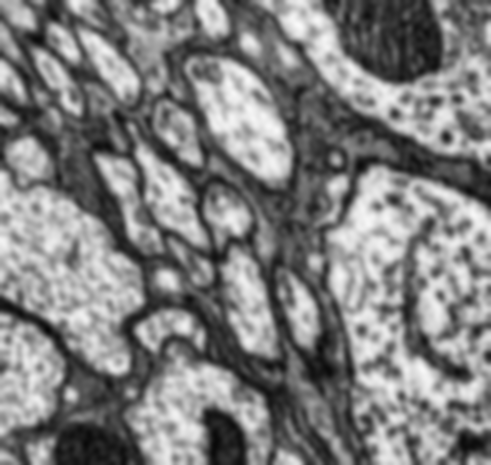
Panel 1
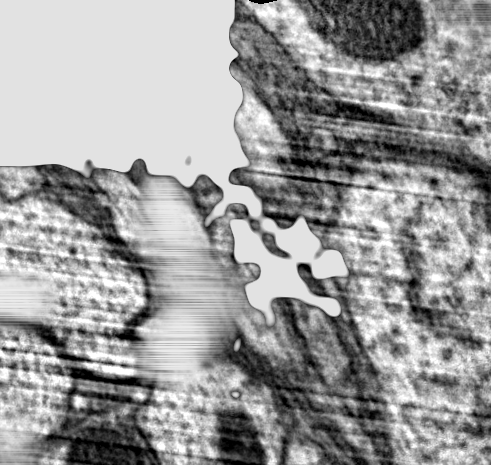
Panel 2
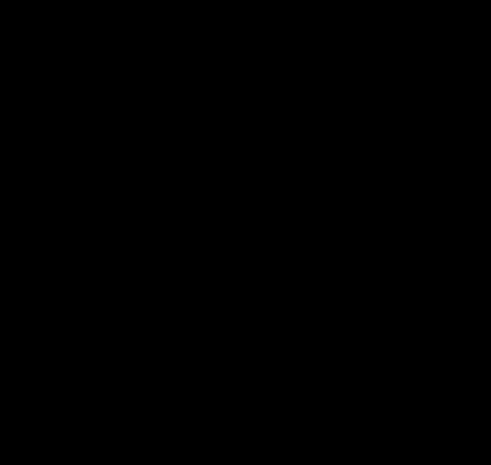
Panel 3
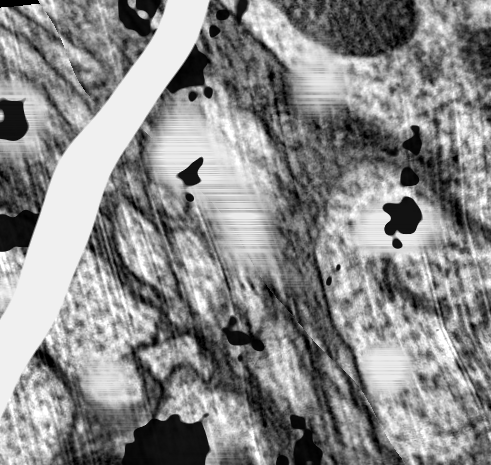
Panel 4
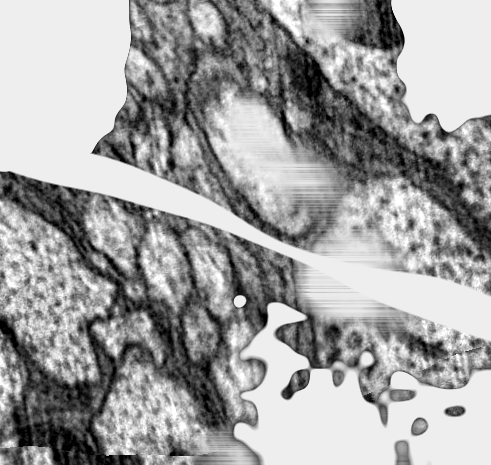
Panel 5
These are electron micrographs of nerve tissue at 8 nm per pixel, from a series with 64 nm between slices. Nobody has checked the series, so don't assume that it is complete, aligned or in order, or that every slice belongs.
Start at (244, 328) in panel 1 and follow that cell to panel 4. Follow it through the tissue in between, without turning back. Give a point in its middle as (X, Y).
(277, 358)

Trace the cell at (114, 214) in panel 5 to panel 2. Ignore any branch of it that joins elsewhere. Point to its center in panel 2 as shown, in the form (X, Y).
(129, 220)

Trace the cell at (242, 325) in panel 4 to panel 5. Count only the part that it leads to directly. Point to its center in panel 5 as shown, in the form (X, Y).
(202, 338)

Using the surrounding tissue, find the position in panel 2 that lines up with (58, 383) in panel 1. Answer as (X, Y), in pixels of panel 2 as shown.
(67, 390)

